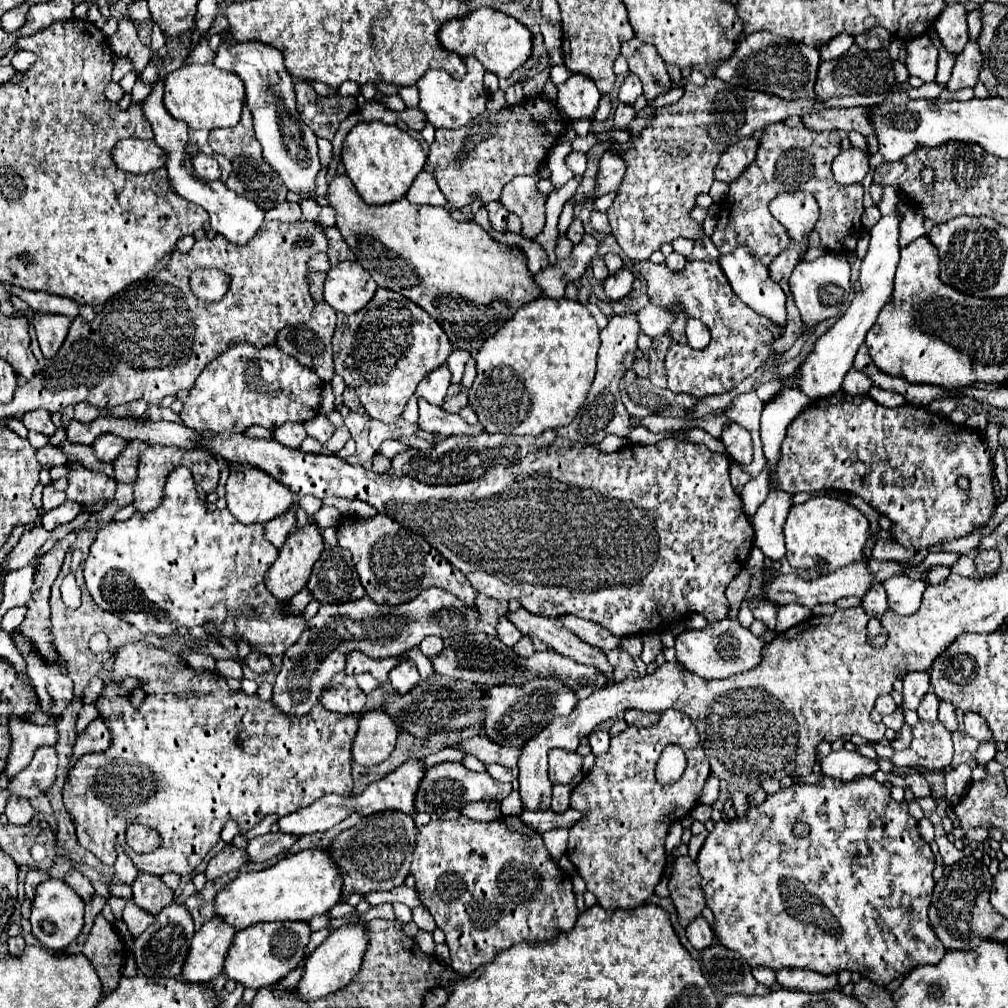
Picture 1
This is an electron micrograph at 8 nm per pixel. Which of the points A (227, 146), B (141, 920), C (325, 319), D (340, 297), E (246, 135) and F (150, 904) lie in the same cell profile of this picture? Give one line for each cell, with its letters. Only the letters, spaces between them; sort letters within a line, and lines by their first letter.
A E
B
C
D
F

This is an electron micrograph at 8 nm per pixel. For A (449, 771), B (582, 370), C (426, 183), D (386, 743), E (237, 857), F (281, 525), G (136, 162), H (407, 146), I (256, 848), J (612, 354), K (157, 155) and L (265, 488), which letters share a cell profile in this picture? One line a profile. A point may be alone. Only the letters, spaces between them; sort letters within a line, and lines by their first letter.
A
B
C
D
E
F
G K
H
I
J
L

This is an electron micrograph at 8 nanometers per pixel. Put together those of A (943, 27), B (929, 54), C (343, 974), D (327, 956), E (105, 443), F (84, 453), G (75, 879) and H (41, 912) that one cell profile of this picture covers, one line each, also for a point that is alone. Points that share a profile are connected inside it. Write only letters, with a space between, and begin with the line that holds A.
A
B
C D
E
F
G
H

